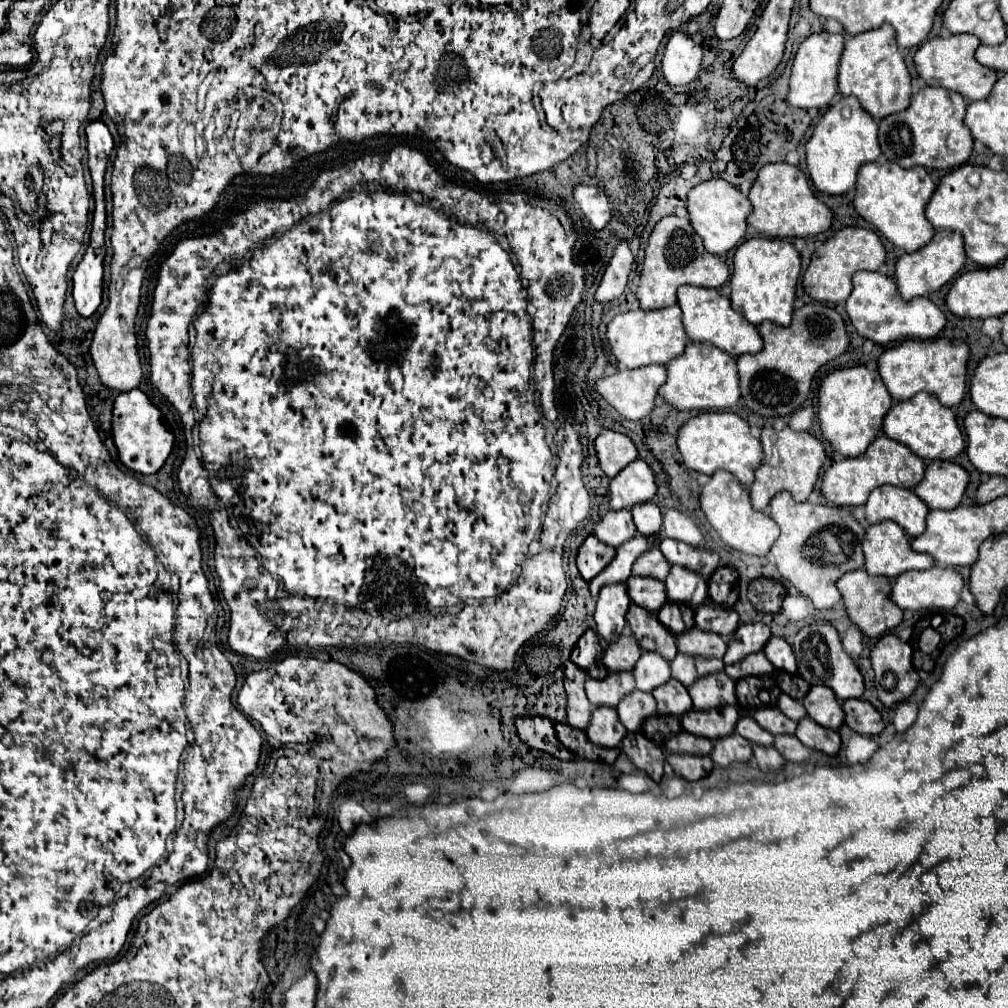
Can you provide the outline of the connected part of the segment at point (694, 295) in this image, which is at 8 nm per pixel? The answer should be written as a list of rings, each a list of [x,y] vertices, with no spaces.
[[[681,286],[677,292],[679,306],[683,310],[683,326],[691,340],[709,342],[731,356],[755,354],[763,348],[763,338],[759,336],[757,326],[747,322],[739,312],[731,308],[731,300],[719,294],[715,288],[699,288],[699,286]]]

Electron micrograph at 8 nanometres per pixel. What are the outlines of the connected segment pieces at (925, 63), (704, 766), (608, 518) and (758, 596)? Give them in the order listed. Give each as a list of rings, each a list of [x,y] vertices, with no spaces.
[[[955,34],[949,38],[937,36],[927,40],[915,54],[915,68],[917,74],[929,84],[929,86],[941,86],[955,90],[965,96],[965,100],[983,100],[991,94],[999,74],[993,68],[987,68],[975,60],[975,50],[981,46],[981,40],[973,34]]]
[[[669,754],[667,762],[673,766],[673,772],[685,780],[699,780],[711,772],[713,762],[709,756],[691,756],[691,754]]]
[[[609,510],[603,520],[595,526],[593,534],[609,544],[609,546],[621,546],[623,542],[627,542],[629,538],[633,538],[637,534],[635,526],[633,526],[633,518],[629,510]]]
[[[757,578],[749,586],[749,600],[761,612],[779,612],[785,596],[787,588],[771,578]]]

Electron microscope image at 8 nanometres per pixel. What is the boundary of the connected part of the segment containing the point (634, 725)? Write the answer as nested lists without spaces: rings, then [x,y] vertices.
[[[635,688],[631,694],[627,694],[619,702],[617,712],[619,712],[619,720],[623,722],[623,726],[629,732],[641,730],[641,724],[645,722],[645,718],[649,718],[657,712],[655,698],[653,698],[653,694],[647,694],[647,692],[641,692]]]

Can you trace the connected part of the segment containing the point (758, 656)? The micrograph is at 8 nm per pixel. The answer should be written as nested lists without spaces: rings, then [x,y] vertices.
[[[755,652],[745,656],[743,660],[725,666],[725,672],[733,678],[733,680],[741,680],[745,676],[753,676],[753,674],[771,674],[773,672],[773,664],[765,658],[765,652]]]

